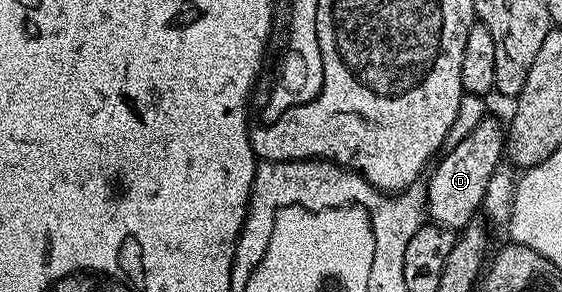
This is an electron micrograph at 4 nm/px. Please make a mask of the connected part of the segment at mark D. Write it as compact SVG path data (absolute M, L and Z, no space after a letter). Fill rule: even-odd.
M482 120L450 153L447 151L433 165L434 173L433 168L429 173L430 184L425 187L426 208L433 223L451 230L461 230L477 217L474 215L479 215L488 182L498 165L503 163L505 146L503 121L501 124L498 120Z

